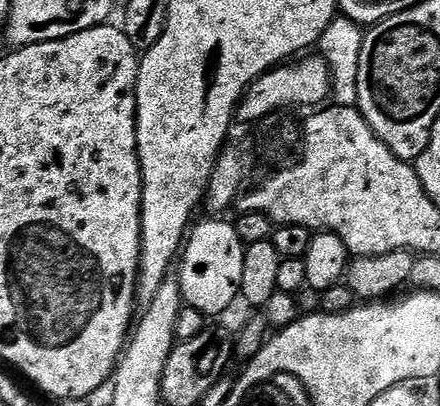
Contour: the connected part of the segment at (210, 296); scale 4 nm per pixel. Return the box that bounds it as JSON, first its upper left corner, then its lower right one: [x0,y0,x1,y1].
[175,220,247,318]

